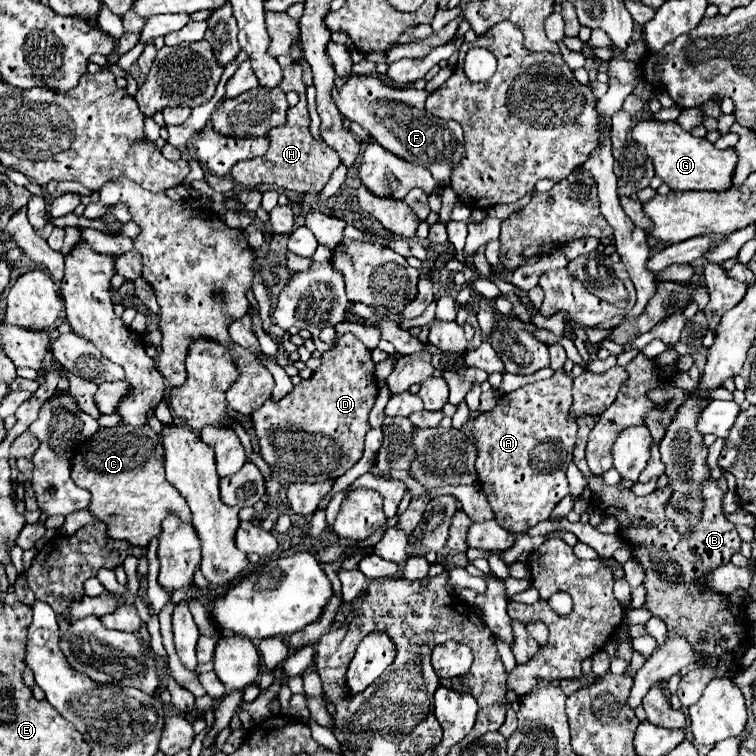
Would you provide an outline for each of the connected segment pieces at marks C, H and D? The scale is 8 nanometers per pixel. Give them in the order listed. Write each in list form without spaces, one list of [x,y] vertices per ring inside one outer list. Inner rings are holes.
[[[126,424],[100,428],[74,452],[70,460],[72,480],[92,494],[88,510],[106,524],[108,538],[146,548],[150,538],[160,536],[164,516],[174,512],[184,522],[192,520],[186,500],[182,500],[178,490],[164,476],[162,454],[164,448],[150,426],[136,430]]]
[[[300,86],[296,90],[300,96],[300,102],[288,109],[286,124],[270,130],[270,150],[256,160],[238,162],[232,168],[230,174],[238,184],[242,184],[246,188],[254,188],[258,184],[276,184],[282,190],[292,190],[292,192],[300,192],[300,194],[316,194],[326,186],[326,182],[330,180],[332,172],[340,165],[341,161],[336,151],[328,148],[323,140],[313,139],[314,136],[308,130],[310,128],[310,114],[306,89],[306,86]],[[314,168],[316,168],[316,176],[306,176],[306,172],[314,172]]]
[[[344,334],[332,350],[322,354],[322,366],[312,374],[312,378],[300,382],[280,402],[266,400],[262,408],[252,414],[254,432],[260,442],[260,454],[284,482],[318,482],[320,478],[334,480],[362,458],[364,436],[370,430],[368,412],[378,396],[374,370],[376,368],[370,358],[370,350],[354,334]]]

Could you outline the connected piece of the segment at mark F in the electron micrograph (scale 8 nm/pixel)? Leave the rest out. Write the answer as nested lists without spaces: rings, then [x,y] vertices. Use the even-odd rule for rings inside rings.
[[[350,76],[342,86],[332,90],[332,100],[344,118],[366,128],[372,140],[382,144],[388,152],[430,170],[436,184],[446,188],[450,186],[452,168],[460,162],[462,156],[462,128],[454,120],[446,122],[428,114],[424,108],[426,98],[426,90],[390,88],[374,76]]]

